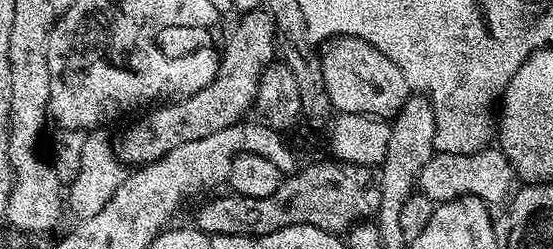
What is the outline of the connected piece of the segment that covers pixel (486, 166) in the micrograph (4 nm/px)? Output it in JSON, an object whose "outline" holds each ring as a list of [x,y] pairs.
{"outline":[[[486,148],[475,154],[435,152],[431,160],[423,164],[423,172],[417,178],[420,193],[426,194],[434,204],[450,202],[452,198],[468,194],[484,200],[486,204],[494,204],[510,195],[512,182],[515,182],[515,175],[509,158],[499,148]]]}

